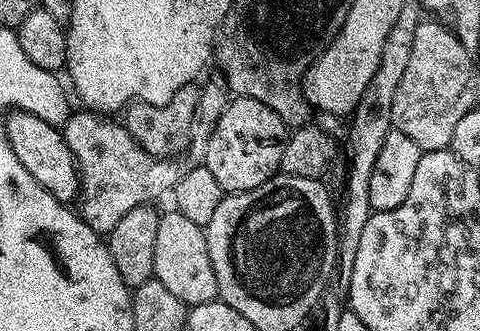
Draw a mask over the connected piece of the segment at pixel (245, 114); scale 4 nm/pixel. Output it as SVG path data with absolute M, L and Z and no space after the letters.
M244 95L232 98L209 137L205 166L209 169L209 173L213 173L213 178L217 181L217 185L221 185L224 193L257 189L257 185L265 185L265 181L280 174L281 153L285 153L288 134L289 124L277 113L273 113L269 105L261 105L261 101L253 101L253 97Z

